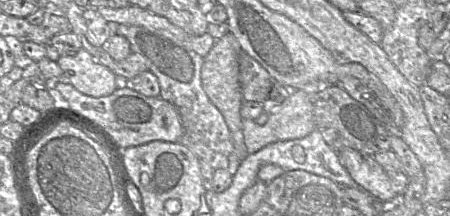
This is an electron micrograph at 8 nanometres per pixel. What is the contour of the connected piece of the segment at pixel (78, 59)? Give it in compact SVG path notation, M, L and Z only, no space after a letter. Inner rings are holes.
M83 48L74 54L59 56L56 63L63 71L63 79L85 95L108 96L120 85L120 79Z

